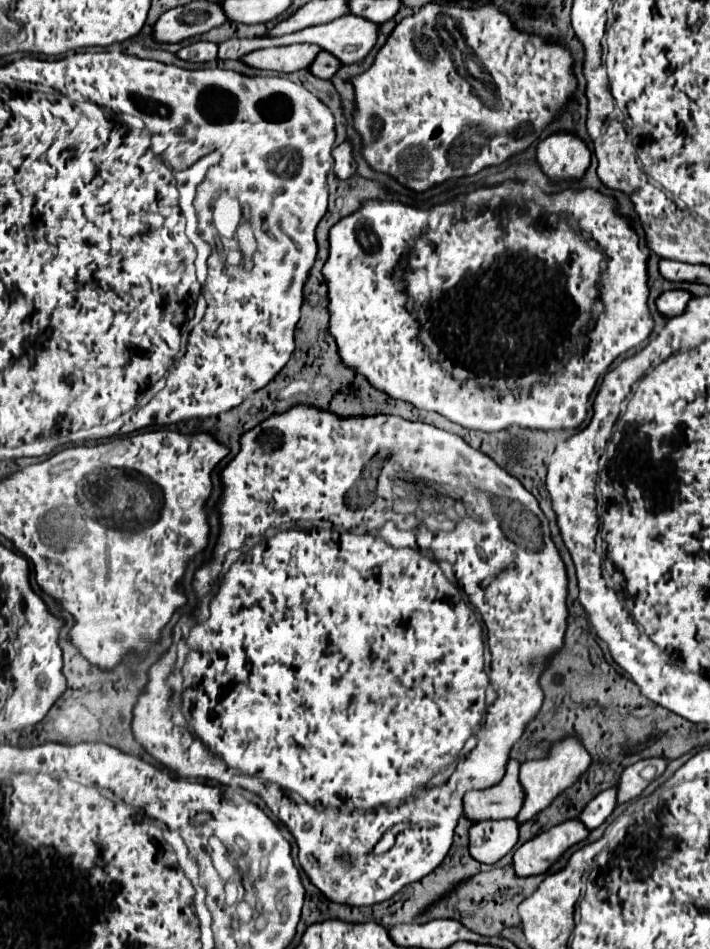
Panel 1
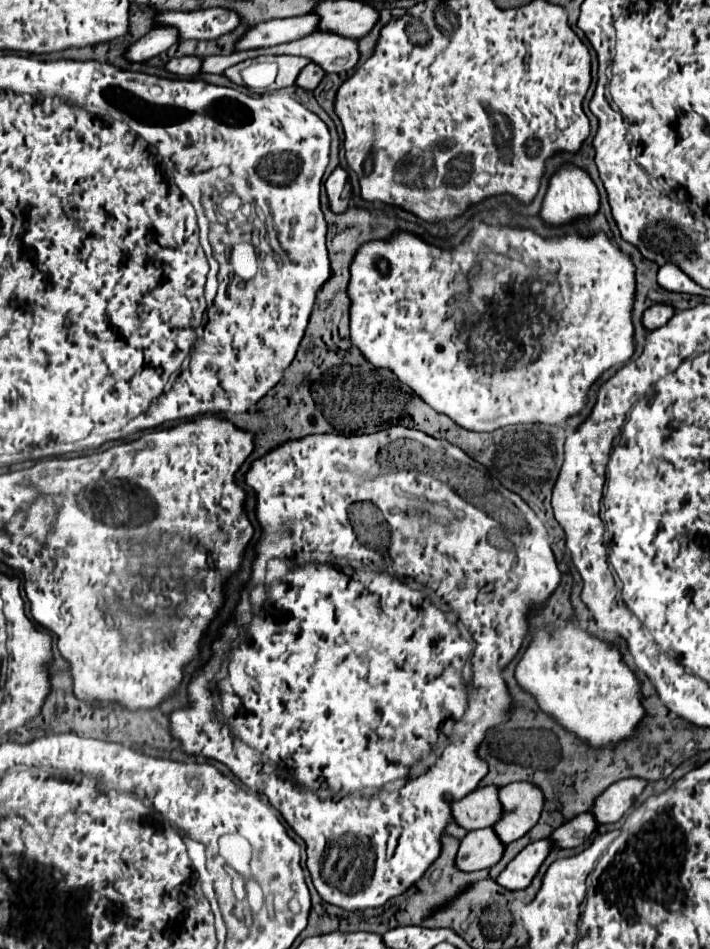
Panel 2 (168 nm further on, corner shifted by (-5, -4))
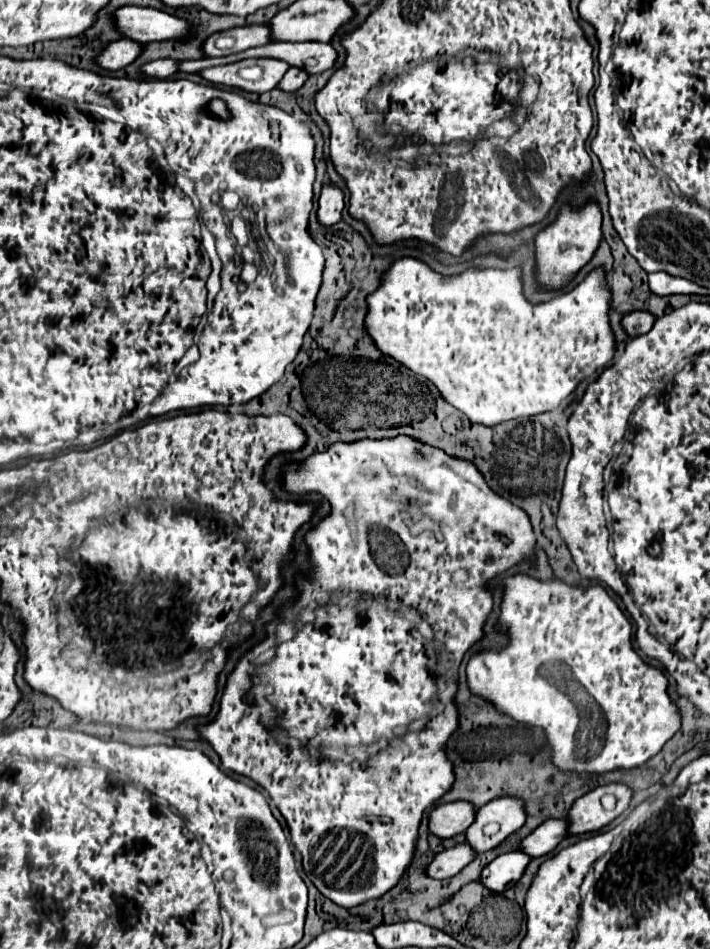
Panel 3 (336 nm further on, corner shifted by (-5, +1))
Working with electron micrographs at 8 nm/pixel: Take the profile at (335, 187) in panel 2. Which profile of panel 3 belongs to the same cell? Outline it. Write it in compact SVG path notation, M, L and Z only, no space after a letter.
M325 183L321 197L319 197L319 209L317 209L317 217L321 225L335 225L337 221L341 221L343 207L345 205L343 205L341 187L333 183Z

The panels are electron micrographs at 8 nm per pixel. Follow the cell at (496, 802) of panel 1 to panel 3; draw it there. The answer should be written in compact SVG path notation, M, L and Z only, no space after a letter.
M451 801L433 809L429 817L429 831L441 839L465 833L475 821L477 807L471 801Z

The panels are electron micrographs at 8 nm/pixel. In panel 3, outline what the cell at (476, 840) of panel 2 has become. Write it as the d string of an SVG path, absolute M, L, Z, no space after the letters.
M467 841L457 843L455 847L437 853L431 865L427 867L427 873L433 879L449 879L457 875L465 865L469 865L475 857L477 857L477 851Z

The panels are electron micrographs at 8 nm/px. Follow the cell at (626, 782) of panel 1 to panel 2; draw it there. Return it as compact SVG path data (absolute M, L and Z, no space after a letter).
M627 778L615 782L605 792L601 792L593 802L593 818L599 824L615 824L633 804L635 796L639 796L645 788L645 780L641 778Z

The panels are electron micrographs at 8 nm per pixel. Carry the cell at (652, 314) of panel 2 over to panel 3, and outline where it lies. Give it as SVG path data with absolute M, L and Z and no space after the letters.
M633 311L633 313L625 315L623 327L629 333L629 337L637 337L637 335L647 333L651 329L651 325L655 323L655 319L657 317L653 317L653 313L649 313L649 311Z

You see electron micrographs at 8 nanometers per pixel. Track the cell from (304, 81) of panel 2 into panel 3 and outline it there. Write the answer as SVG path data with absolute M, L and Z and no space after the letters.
M291 67L285 77L281 79L281 83L277 85L279 89L283 91L297 91L299 87L303 87L303 83L309 79L309 73L305 69L297 69L297 67Z

